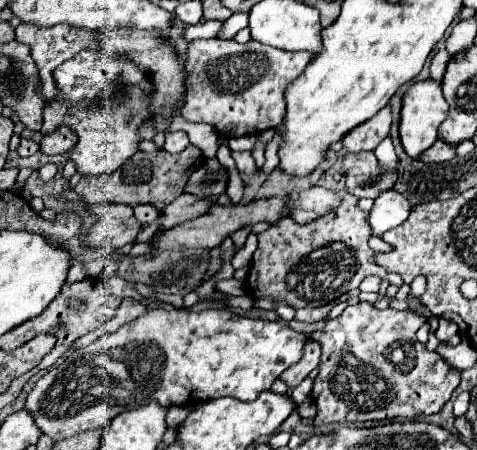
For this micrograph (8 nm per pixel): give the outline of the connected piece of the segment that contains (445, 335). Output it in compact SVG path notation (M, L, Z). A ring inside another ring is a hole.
M440 319L440 325L436 329L436 337L440 341L450 341L454 335L458 333L458 325L454 321L446 321L446 319Z

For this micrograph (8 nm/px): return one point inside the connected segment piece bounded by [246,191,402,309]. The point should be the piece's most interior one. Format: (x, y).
(310, 265)

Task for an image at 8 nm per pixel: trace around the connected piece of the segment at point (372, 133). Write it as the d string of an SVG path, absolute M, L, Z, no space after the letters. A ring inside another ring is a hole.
M388 103L372 119L368 119L368 121L360 123L358 127L354 127L352 131L348 131L342 137L342 145L350 153L372 151L390 133L390 125L392 125L392 111L390 111L390 103Z

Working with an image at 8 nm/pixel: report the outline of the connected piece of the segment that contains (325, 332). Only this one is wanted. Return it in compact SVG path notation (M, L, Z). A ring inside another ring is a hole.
M372 303L348 305L338 319L330 319L324 329L314 331L310 337L322 345L322 357L318 365L318 377L314 379L312 399L318 407L314 425L324 423L364 423L384 421L394 417L418 417L432 415L442 409L452 391L460 383L460 371L452 371L450 365L438 355L430 353L418 339L416 331L426 321L424 315L396 309L376 309ZM360 361L372 369L360 369Z

